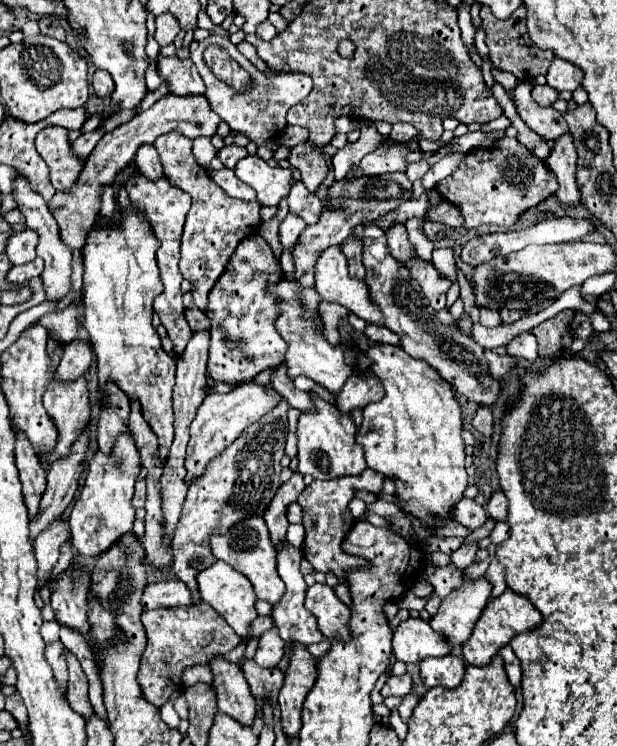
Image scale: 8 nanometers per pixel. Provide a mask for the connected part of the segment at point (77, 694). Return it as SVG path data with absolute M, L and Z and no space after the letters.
M66 649L66 661L68 661L68 673L70 673L68 703L82 717L90 717L92 715L92 705L90 705L90 699L88 699L88 679L84 675L76 655L68 649Z

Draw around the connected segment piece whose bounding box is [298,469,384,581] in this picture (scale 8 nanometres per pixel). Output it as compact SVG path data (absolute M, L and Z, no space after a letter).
M366 469L360 475L346 475L346 477L336 477L336 479L328 479L328 481L316 479L302 491L302 495L298 497L298 503L304 511L302 525L304 525L304 531L306 531L306 537L304 537L304 543L302 543L302 553L310 561L314 571L322 571L322 573L334 571L338 575L338 579L342 581L346 569L366 565L360 557L352 557L352 555L342 553L340 543L342 543L344 535L354 525L354 517L348 511L348 503L354 497L354 493L360 491L360 489L370 491L370 493L380 493L382 483L384 483L384 477L380 473L376 473L372 469Z

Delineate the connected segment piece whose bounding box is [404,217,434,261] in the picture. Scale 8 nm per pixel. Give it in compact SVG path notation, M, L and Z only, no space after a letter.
M412 217L408 219L404 225L408 229L408 239L412 243L412 249L418 253L418 255L424 255L428 261L432 259L432 251L434 251L434 243L428 239L428 235L424 233L422 229L422 223L424 219L418 219L418 217Z

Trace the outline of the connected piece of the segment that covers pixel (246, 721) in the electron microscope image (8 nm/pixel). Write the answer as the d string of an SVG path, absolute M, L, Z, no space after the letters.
M216 655L212 661L210 661L210 669L212 669L212 685L214 685L214 691L216 691L216 701L218 701L218 711L224 711L228 713L230 717L234 717L236 721L240 721L242 725L252 725L254 721L254 713L256 713L256 701L250 693L250 687L244 679L244 673L240 669L238 663L228 663L222 655Z

